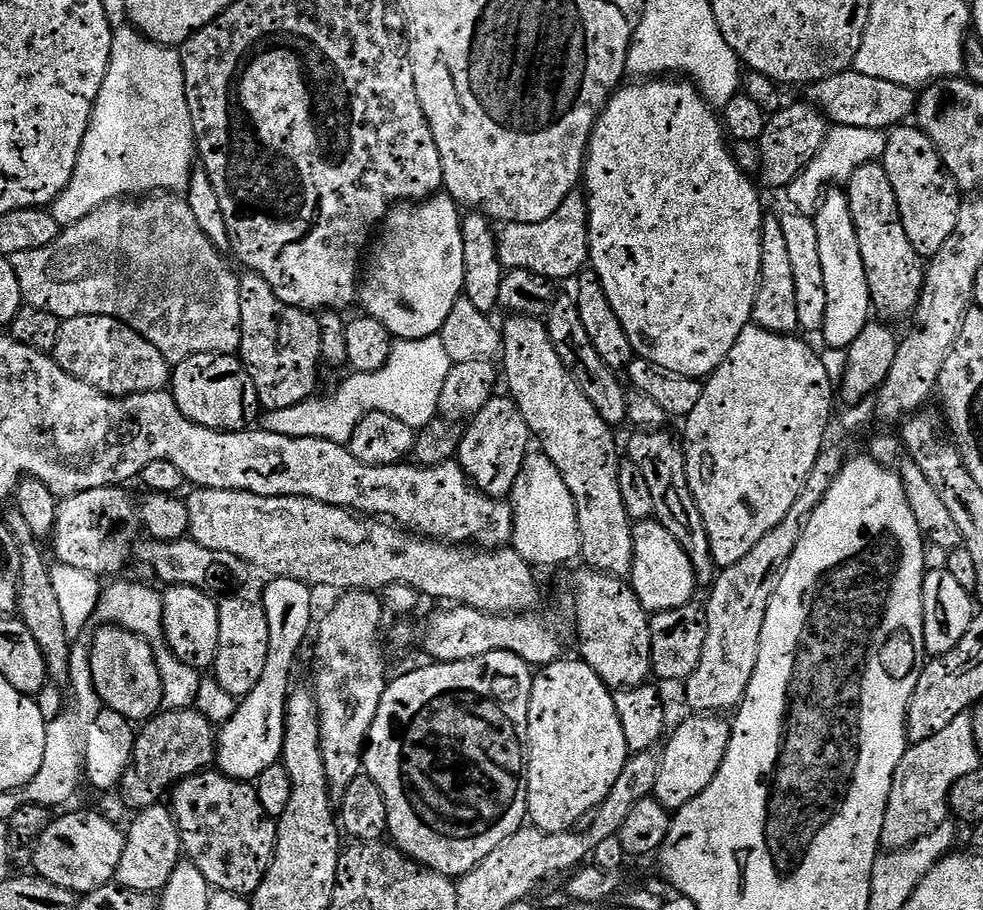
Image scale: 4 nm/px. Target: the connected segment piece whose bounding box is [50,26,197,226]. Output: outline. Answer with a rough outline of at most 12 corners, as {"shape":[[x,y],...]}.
{"shape":[[131,26],[66,190],[62,226],[180,194],[197,155],[179,51]]}

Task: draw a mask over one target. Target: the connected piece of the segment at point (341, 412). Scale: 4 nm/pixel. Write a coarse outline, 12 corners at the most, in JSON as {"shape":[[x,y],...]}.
{"shape":[[439,335],[397,339],[382,370],[267,410],[286,438],[351,445],[371,412],[419,430],[452,366]]}

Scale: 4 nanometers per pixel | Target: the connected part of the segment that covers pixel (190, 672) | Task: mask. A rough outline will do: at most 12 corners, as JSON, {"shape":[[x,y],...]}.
{"shape":[[120,580],[95,619],[135,632],[163,658],[163,711],[191,708],[197,669],[169,654],[164,597]]}

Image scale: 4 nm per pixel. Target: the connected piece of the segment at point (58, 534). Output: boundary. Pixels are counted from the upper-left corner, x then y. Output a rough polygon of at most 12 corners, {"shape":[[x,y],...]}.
{"shape":[[124,486],[61,499],[50,543],[66,566],[107,577],[137,543]]}

